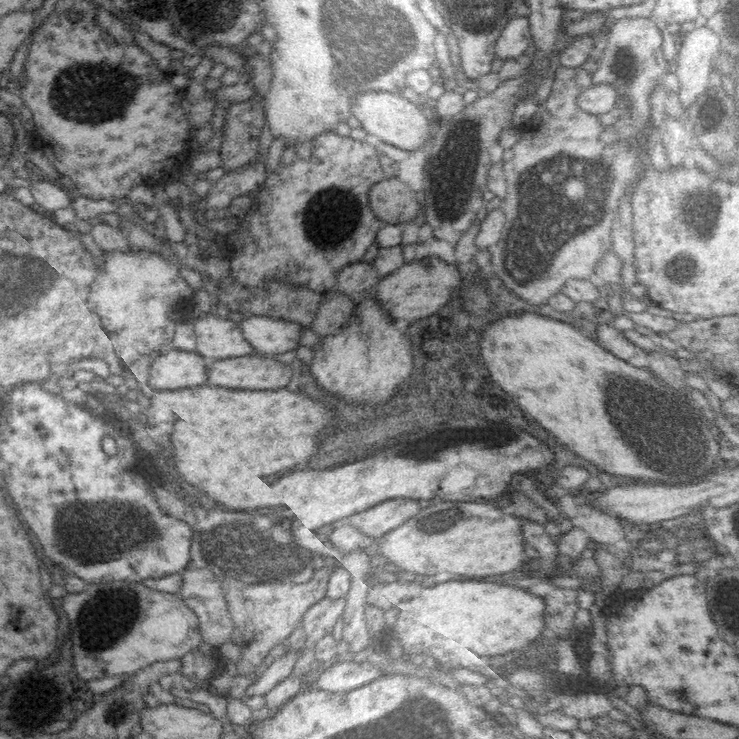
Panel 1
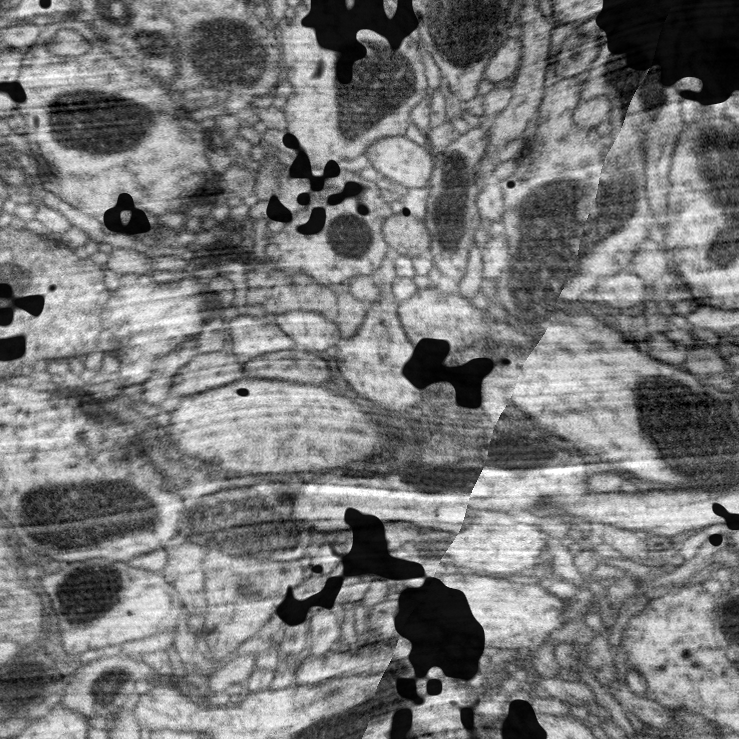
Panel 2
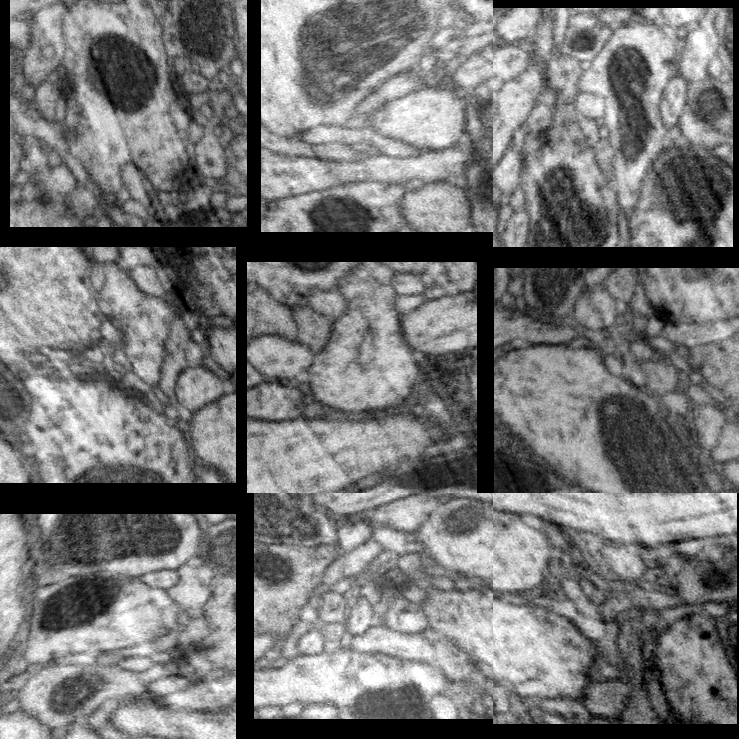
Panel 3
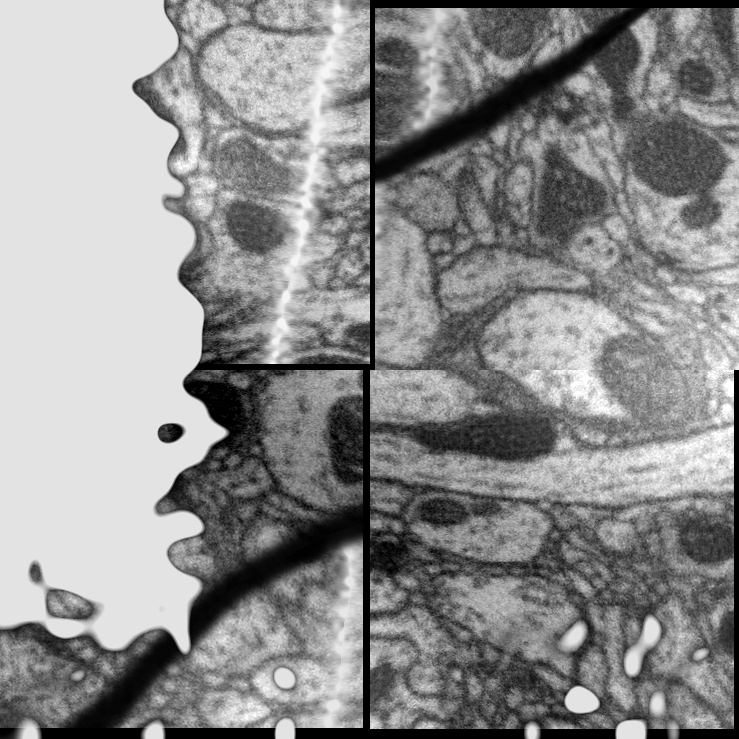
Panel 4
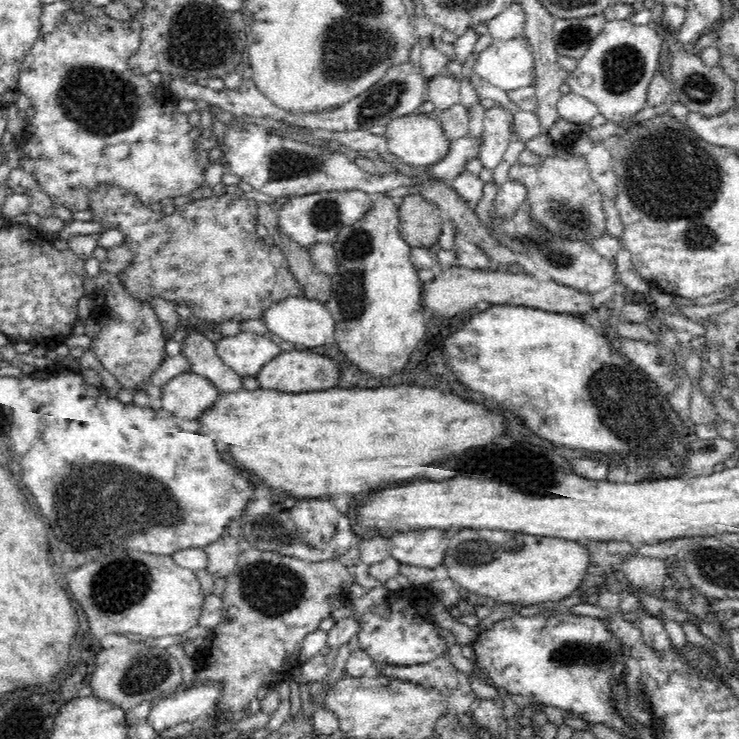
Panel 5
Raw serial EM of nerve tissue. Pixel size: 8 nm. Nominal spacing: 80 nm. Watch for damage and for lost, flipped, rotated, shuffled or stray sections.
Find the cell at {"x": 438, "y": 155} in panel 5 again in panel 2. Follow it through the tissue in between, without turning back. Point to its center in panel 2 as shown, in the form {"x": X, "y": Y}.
{"x": 400, "y": 160}

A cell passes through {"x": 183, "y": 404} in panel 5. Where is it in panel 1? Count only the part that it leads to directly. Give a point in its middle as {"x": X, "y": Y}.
{"x": 174, "y": 369}

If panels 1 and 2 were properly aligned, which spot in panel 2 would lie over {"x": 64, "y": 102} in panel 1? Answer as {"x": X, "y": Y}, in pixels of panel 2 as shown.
{"x": 68, "y": 132}

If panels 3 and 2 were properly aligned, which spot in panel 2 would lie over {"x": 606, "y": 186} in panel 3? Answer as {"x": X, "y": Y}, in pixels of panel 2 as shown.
{"x": 625, "y": 160}

